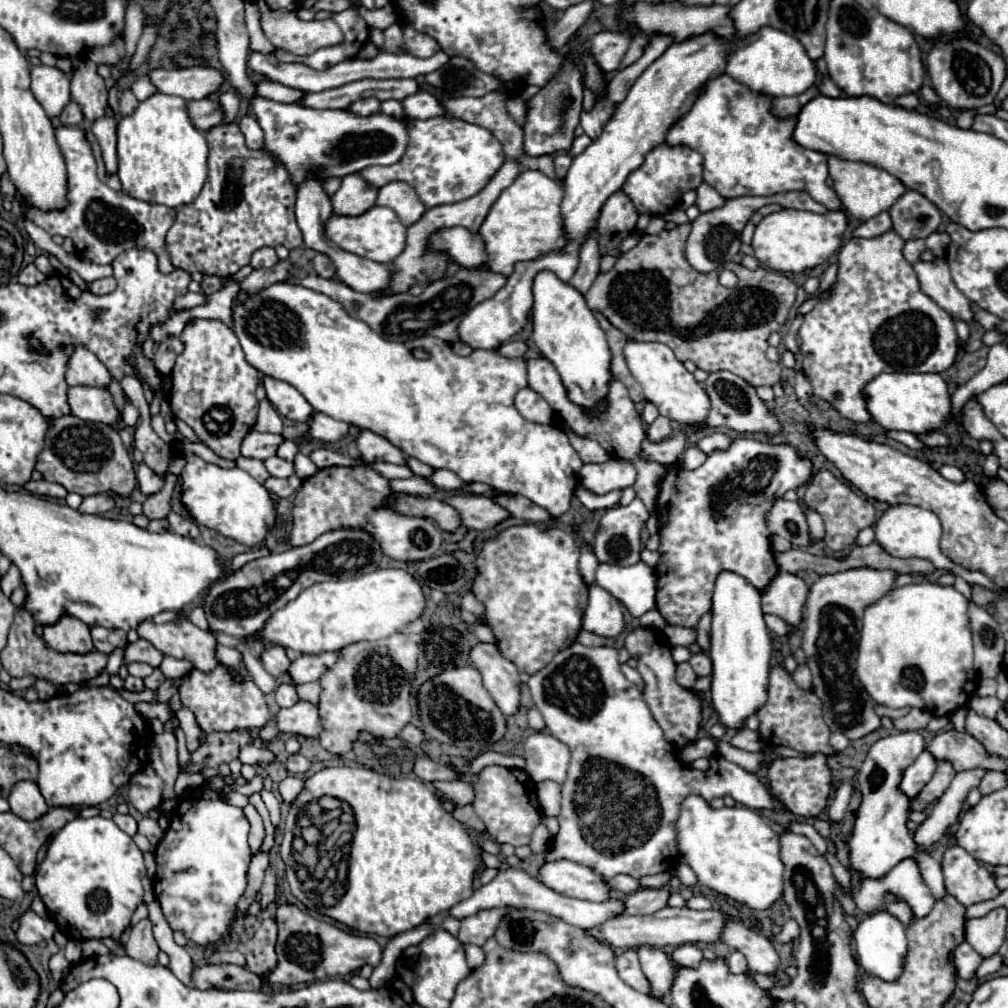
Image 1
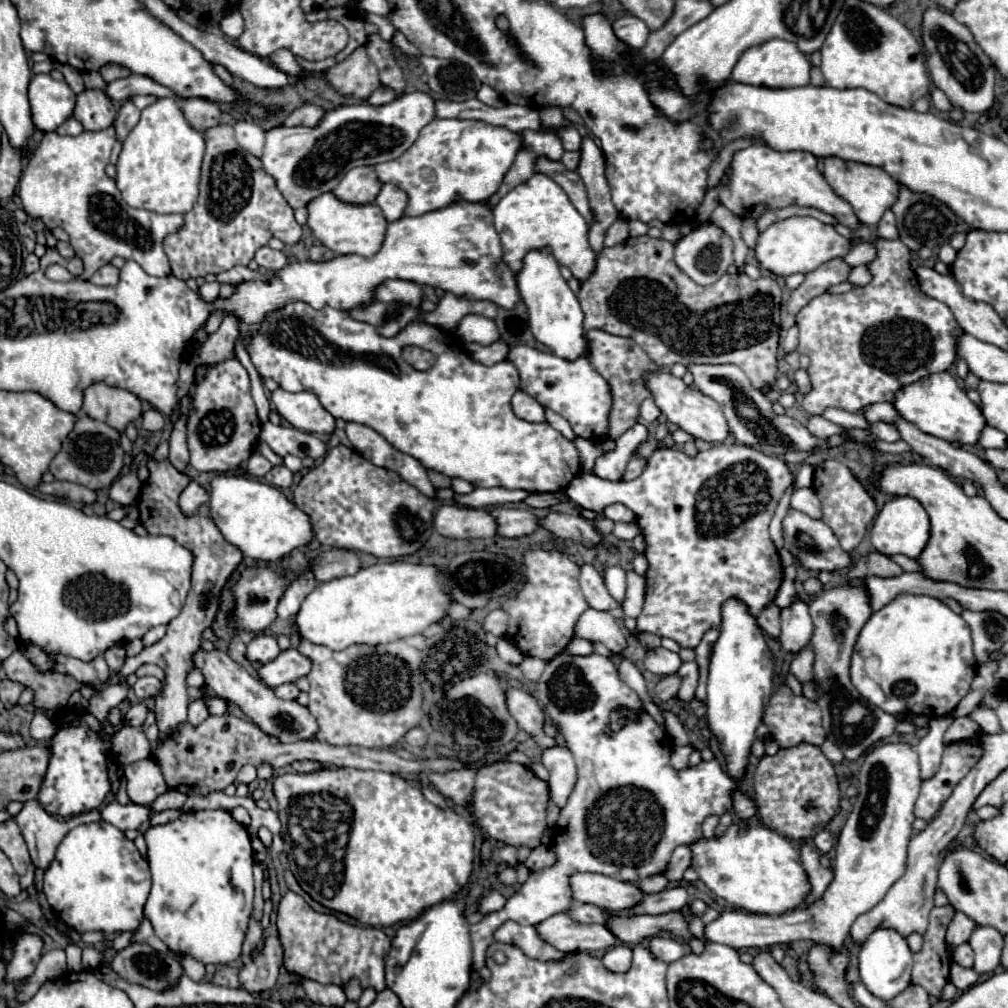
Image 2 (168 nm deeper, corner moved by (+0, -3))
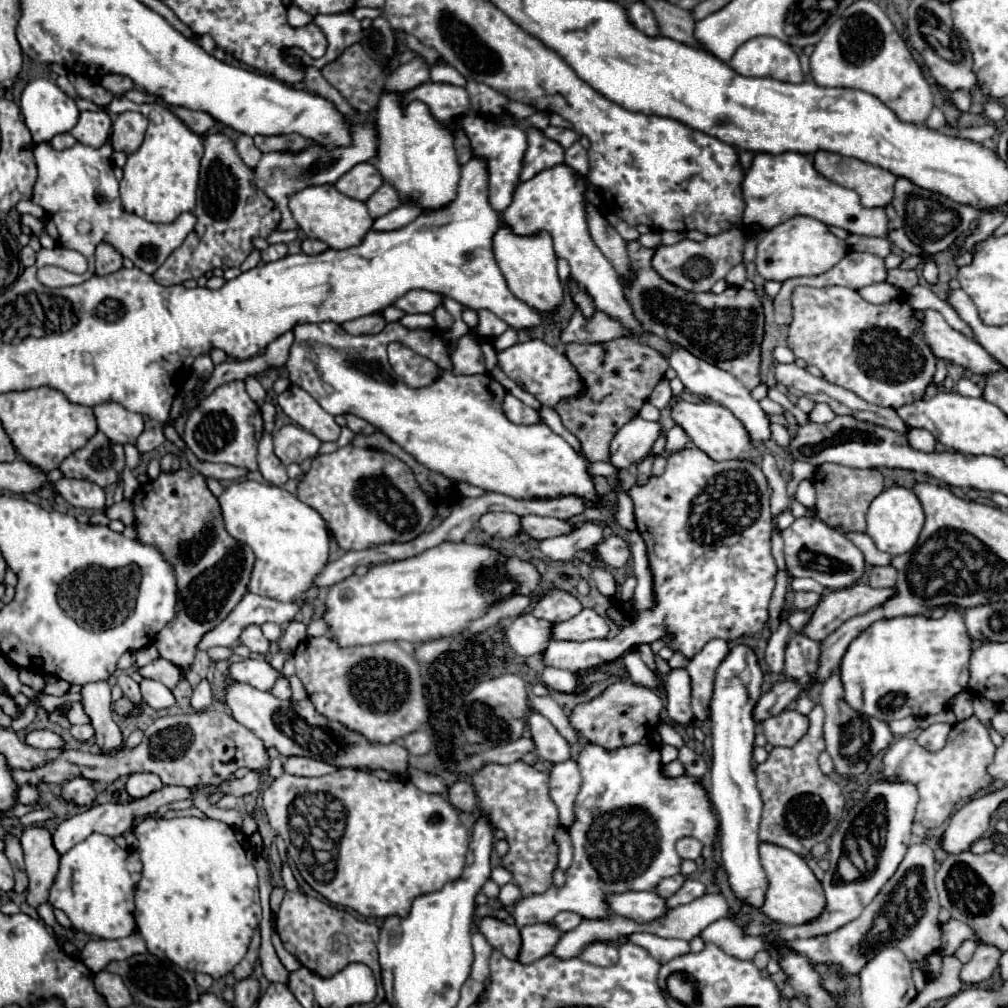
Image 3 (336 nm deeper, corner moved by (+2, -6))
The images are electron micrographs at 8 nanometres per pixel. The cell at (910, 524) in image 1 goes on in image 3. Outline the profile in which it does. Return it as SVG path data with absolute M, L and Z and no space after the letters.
M902 486L886 488L878 498L874 498L866 518L868 518L866 534L874 540L878 550L888 552L892 556L910 552L916 546L920 530L924 526L924 512L922 512L922 506L920 506L918 498L914 496L912 490L902 488Z

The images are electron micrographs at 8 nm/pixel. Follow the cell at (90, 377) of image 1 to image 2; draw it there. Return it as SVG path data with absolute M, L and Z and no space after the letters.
M94 383L84 391L82 411L96 421L104 421L116 431L124 431L142 415L142 403L136 395L124 389L108 387L106 383Z

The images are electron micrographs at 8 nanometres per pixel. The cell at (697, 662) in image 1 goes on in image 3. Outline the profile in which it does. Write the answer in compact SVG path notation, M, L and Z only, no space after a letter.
M676 668L666 676L666 712L676 724L690 724L694 720L690 708L690 676L686 668Z

